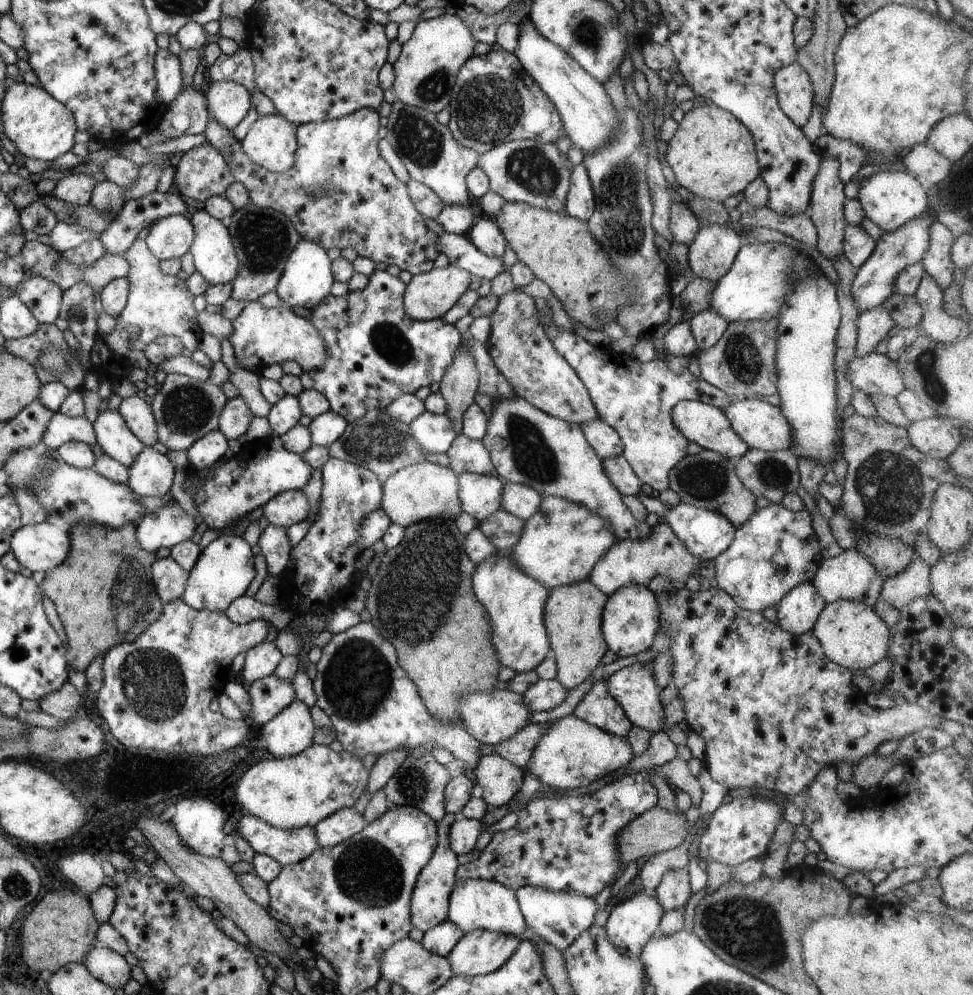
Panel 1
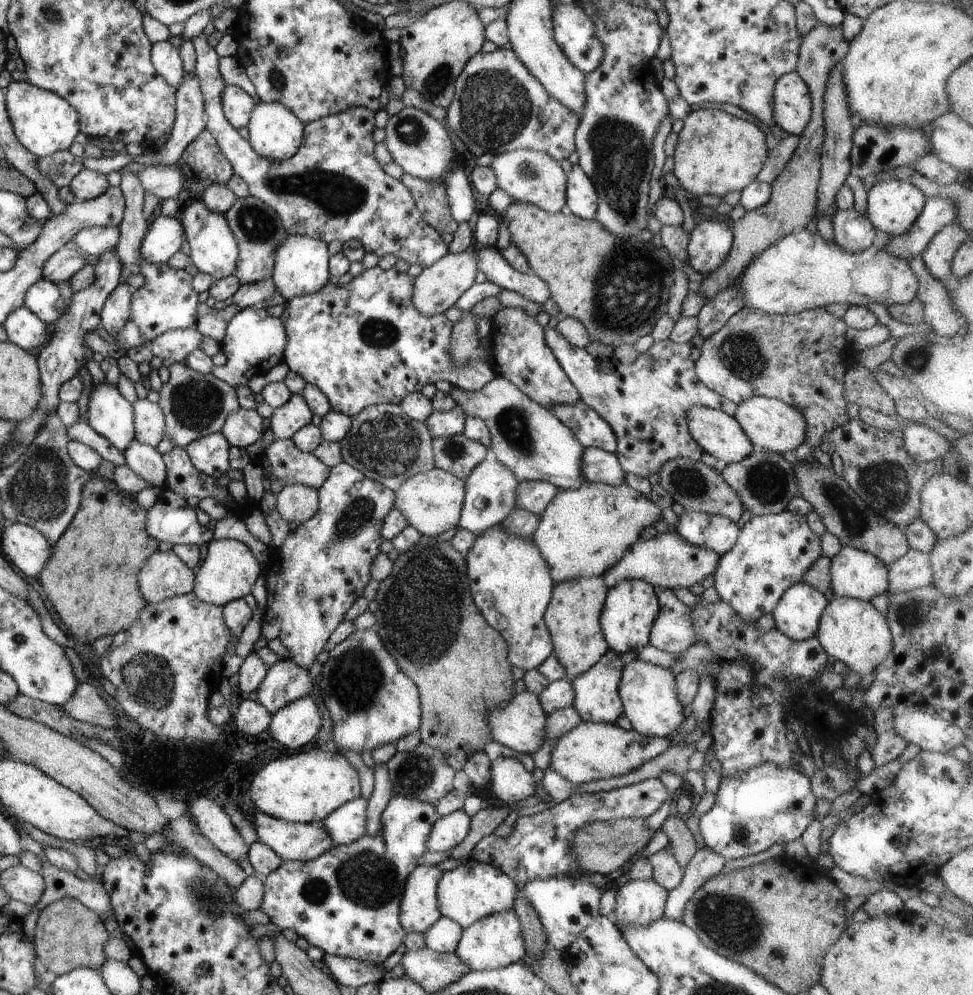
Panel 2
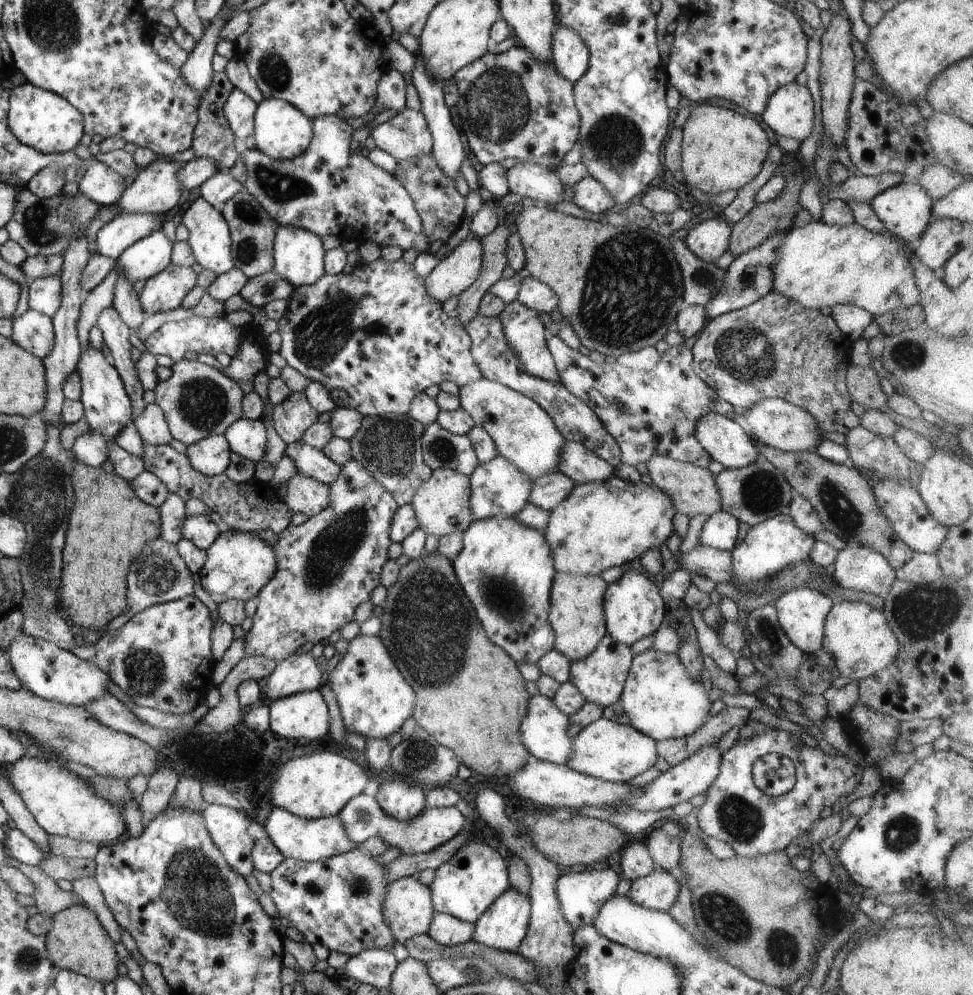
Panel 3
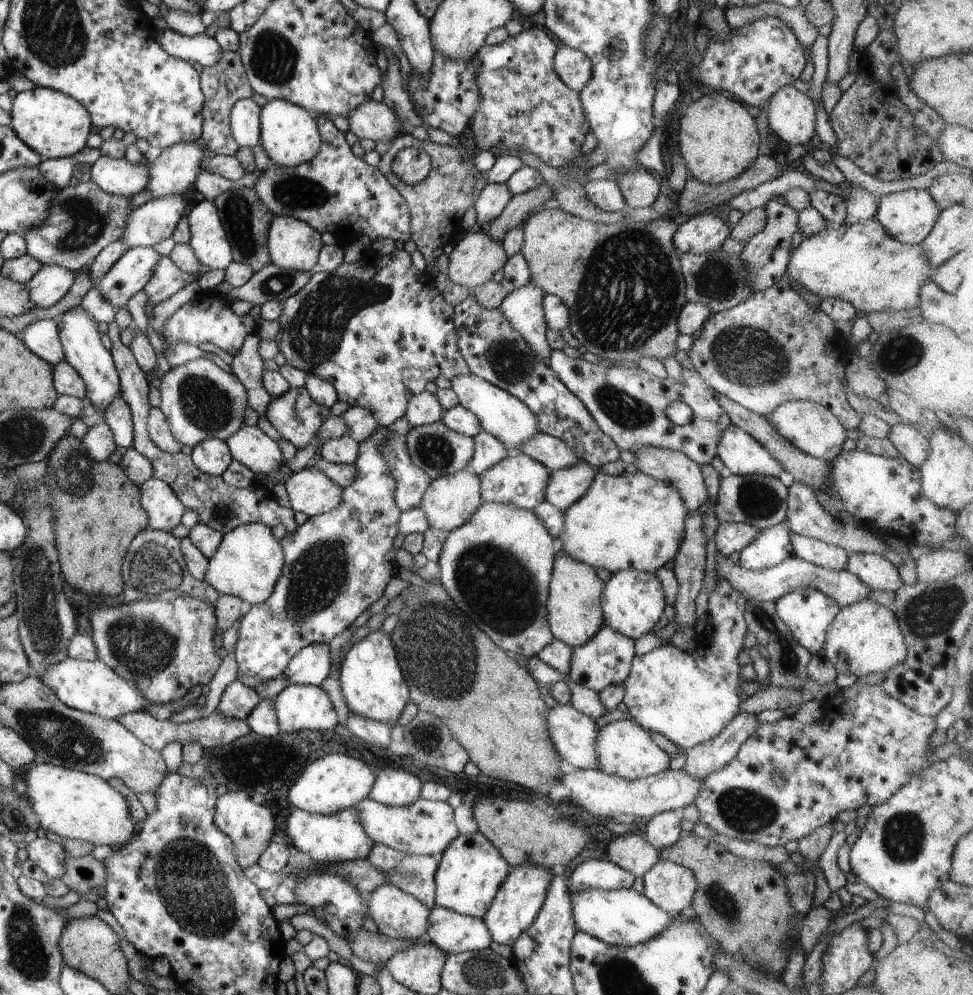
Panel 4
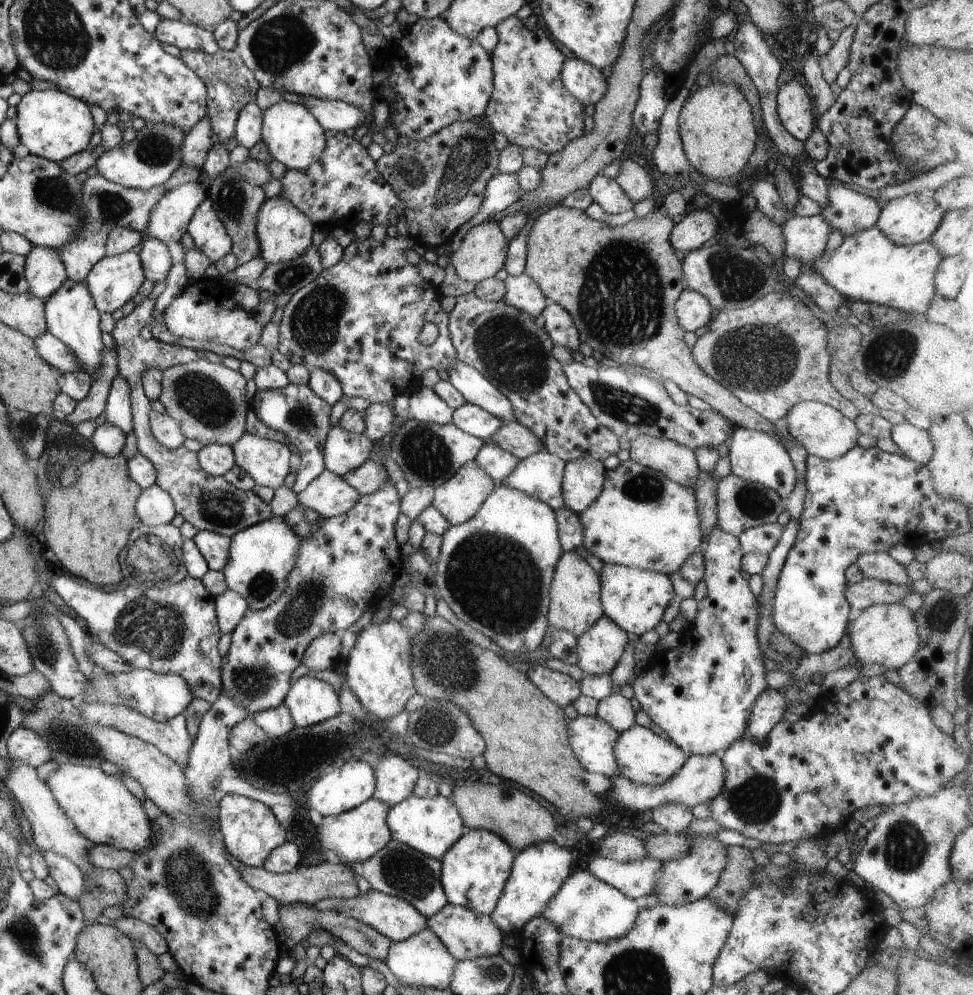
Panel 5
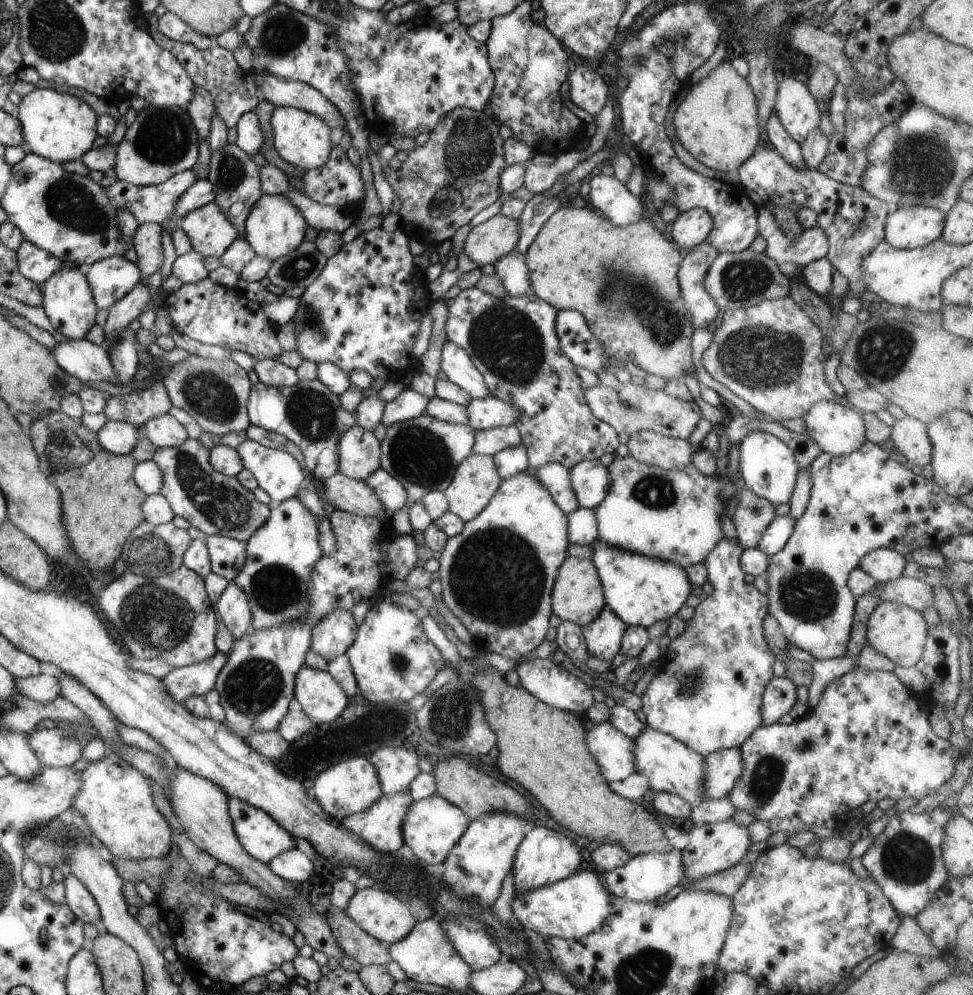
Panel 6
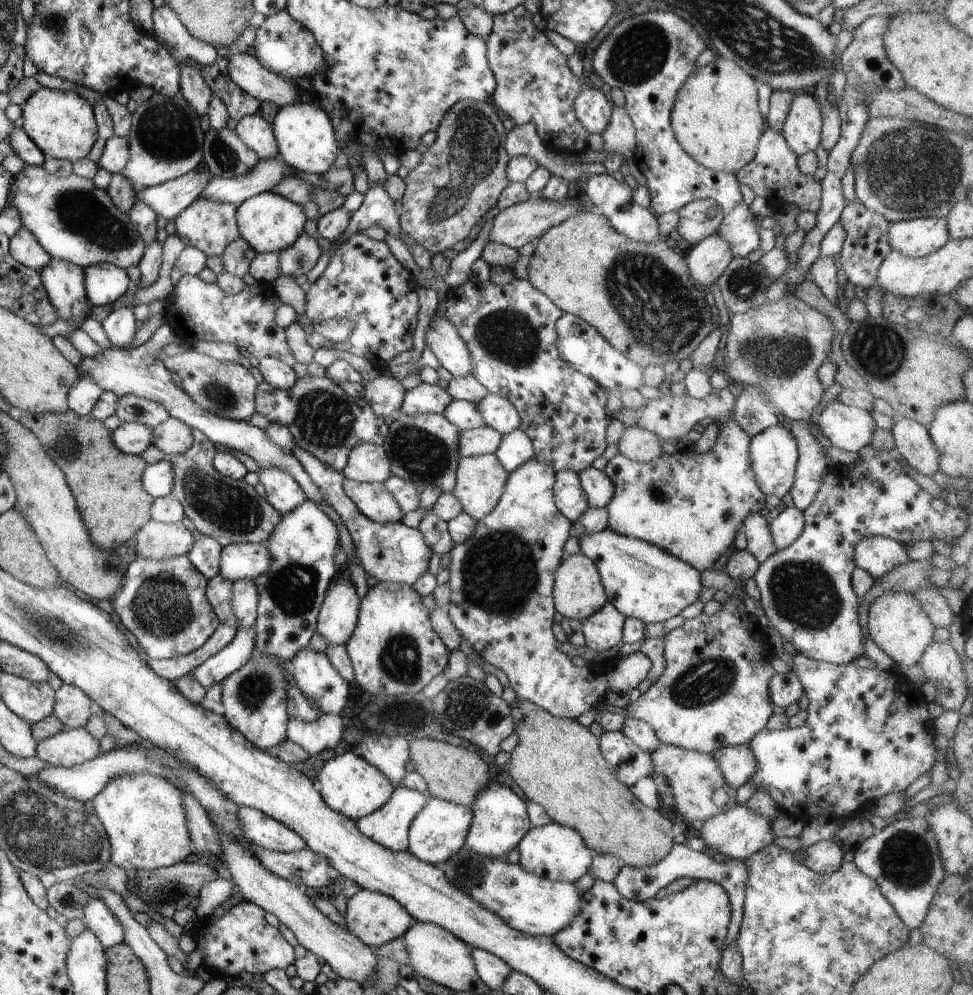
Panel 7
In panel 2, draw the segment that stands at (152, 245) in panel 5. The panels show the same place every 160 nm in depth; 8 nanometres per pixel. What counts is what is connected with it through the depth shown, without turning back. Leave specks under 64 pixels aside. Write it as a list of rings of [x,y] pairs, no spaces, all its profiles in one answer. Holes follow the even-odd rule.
[[[142,258],[140,262],[139,272],[145,278],[145,284],[132,292],[130,320],[139,326],[144,344],[165,332],[196,326],[199,292],[192,286],[193,276],[185,269],[176,270],[168,264],[152,264]]]

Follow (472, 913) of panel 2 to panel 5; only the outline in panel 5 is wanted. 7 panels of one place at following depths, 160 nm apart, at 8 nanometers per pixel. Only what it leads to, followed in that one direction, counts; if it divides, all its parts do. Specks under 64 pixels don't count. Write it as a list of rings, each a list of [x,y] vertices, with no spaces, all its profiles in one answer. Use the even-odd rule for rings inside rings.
[[[469,829],[440,860],[440,883],[448,904],[490,915],[508,882],[515,853],[511,844],[498,833],[488,829]]]

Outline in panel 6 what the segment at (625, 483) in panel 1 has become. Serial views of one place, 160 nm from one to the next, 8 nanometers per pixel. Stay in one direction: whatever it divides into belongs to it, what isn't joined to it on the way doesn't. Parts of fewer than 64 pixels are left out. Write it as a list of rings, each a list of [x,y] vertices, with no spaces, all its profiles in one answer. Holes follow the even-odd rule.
[[[514,424],[509,427],[494,427],[491,429],[476,429],[473,452],[493,457],[505,448],[521,444],[521,434]]]

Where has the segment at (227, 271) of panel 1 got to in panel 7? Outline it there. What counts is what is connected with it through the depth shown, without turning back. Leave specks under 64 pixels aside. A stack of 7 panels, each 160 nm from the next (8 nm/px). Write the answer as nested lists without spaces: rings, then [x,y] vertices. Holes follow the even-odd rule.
[[[198,198],[190,204],[176,219],[176,233],[185,246],[198,248],[207,257],[222,255],[224,248],[240,237],[237,226],[238,206],[230,203],[212,202],[206,198]]]

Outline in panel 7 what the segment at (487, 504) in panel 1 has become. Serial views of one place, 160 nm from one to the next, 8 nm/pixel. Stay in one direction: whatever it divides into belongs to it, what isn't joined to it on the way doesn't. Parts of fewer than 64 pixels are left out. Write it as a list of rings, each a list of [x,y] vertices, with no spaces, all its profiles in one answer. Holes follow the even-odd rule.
[[[566,470],[559,471],[555,472],[554,478],[553,494],[558,511],[566,516],[570,523],[576,522],[589,508],[578,473]]]

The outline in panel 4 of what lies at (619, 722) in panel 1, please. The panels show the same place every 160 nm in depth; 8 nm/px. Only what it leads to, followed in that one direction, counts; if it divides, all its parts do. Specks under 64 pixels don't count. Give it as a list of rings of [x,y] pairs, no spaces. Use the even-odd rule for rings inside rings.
[[[604,624],[590,640],[586,641],[586,644],[573,648],[571,667],[567,677],[597,693],[607,686],[624,683],[630,674],[631,662],[635,657],[634,645],[635,640]]]

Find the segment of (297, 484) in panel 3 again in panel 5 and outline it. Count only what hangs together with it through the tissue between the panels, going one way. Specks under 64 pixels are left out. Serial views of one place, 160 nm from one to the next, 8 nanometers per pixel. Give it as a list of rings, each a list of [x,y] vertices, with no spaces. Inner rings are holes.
[[[324,469],[306,488],[297,493],[300,504],[324,517],[335,517],[349,511],[361,497],[340,475]]]

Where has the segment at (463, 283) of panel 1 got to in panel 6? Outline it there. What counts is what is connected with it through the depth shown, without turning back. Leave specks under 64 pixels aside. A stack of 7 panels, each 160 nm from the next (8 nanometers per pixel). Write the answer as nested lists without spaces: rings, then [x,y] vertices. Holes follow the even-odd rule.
[[[498,213],[485,222],[468,230],[463,252],[478,267],[492,264],[517,247],[521,235],[519,218]]]

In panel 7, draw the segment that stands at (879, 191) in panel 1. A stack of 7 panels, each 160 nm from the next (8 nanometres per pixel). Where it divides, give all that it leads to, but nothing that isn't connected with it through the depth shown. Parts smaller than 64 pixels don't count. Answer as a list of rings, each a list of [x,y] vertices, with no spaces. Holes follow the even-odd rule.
[[[918,218],[889,224],[888,240],[891,249],[919,258],[933,254],[951,238],[945,218]]]

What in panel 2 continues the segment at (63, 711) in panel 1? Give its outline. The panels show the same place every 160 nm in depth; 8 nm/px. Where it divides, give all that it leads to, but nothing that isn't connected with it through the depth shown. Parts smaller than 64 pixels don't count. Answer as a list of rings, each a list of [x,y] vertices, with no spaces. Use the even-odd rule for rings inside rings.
[[[82,683],[73,698],[62,708],[74,720],[98,725],[103,729],[119,729],[112,706],[102,698],[100,690],[89,683]]]

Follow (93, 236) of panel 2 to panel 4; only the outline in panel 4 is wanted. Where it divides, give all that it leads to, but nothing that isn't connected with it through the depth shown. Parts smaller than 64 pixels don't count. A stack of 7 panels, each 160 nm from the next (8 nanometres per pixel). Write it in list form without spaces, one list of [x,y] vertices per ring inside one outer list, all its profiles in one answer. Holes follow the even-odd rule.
[[[184,193],[149,200],[133,210],[127,230],[121,236],[130,247],[153,247],[161,240],[172,237],[172,232],[188,210]]]

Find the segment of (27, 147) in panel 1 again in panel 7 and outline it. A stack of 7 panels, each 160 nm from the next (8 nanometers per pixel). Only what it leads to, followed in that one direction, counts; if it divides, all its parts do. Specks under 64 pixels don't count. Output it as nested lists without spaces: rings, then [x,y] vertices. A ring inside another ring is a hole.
[[[41,87],[22,107],[23,130],[49,159],[64,159],[74,163],[88,157],[96,142],[96,124],[92,106],[75,91],[51,90]]]

